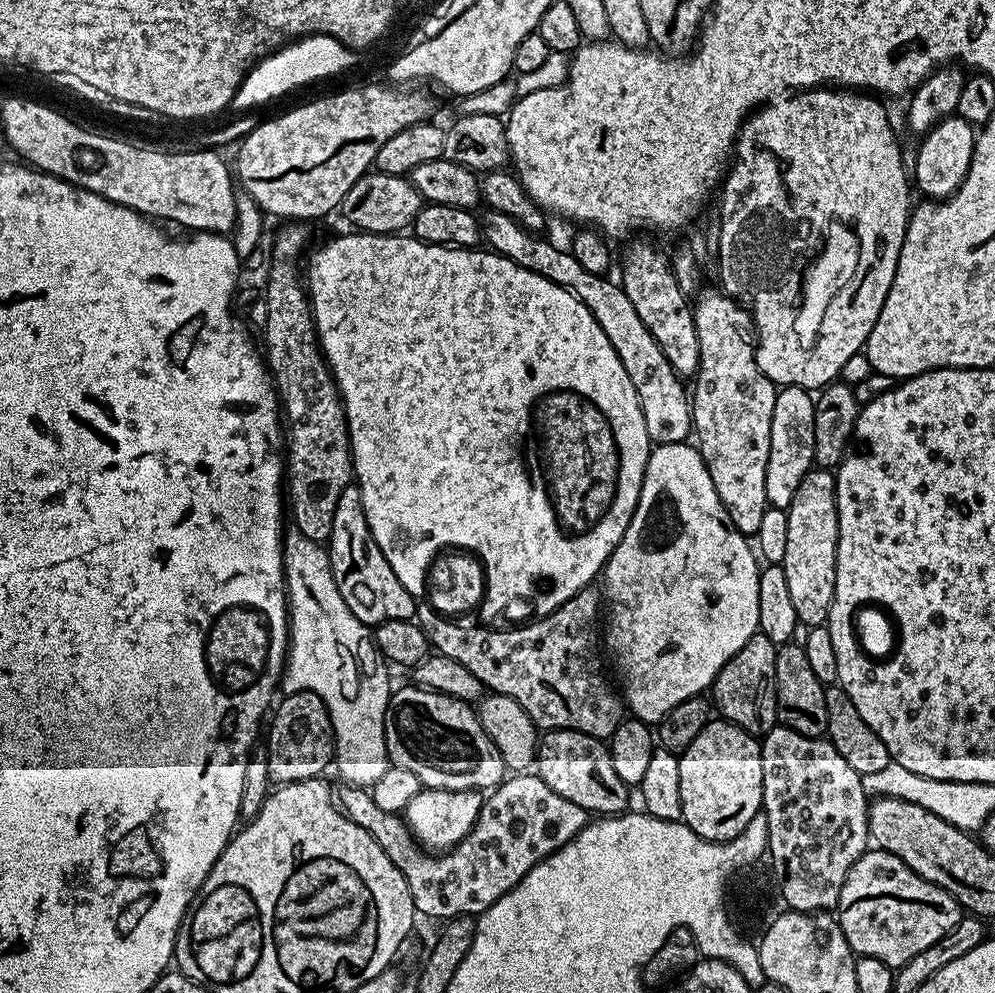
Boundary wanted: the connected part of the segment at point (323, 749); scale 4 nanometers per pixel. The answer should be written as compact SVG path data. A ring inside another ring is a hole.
M302 691L287 693L283 698L281 704L279 701L275 705L266 724L268 776L276 786L317 779L323 773L320 771L334 760L332 723L322 698L313 692Z

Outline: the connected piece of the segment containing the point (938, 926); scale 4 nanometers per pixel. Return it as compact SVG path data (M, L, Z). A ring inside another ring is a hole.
M869 850L850 866L838 905L838 923L853 953L878 958L899 970L914 954L934 946L962 919L960 903L949 892L926 882L894 854Z

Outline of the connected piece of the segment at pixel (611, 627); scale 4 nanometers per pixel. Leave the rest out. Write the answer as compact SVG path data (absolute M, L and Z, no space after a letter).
M685 442L683 444L658 444L655 445L648 453L648 465L646 466L646 474L642 482L642 490L638 498L638 506L632 515L632 521L629 522L628 528L624 531L624 537L618 542L618 546L613 550L612 555L609 556L607 564L602 569L602 581L604 580L604 588L602 587L602 596L606 601L606 620L608 616L608 644L612 647L612 652L616 655L616 664L620 667L620 672L624 675L624 692L622 691L622 700L628 708L633 717L638 720L643 720L649 726L659 725L660 721L668 715L668 711L674 706L678 706L682 702L686 702L691 696L698 696L707 693L716 676L722 670L722 666L726 666L726 662L734 654L738 654L746 646L746 642L750 637L757 635L760 623L758 622L758 582L760 581L761 565L758 561L757 553L754 551L753 545L750 543L749 537L743 536L739 530L730 522L730 514L726 510L726 506L722 506L722 502L718 498L718 494L714 490L714 482L710 478L710 470L706 470L704 459L700 457L699 447L693 446L691 443Z

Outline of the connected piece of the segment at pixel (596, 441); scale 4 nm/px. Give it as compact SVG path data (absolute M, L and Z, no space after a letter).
M551 392L539 405L538 412L538 420L540 416L546 446L542 460L546 465L546 483L550 489L552 507L556 510L556 518L569 533L588 532L606 514L606 510L616 493L620 459L618 458L618 446L614 442L612 427L600 408L579 396L577 392Z

